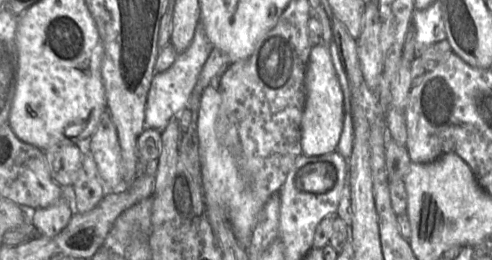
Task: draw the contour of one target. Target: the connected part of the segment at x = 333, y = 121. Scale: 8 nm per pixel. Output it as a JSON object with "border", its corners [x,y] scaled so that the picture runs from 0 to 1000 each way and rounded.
{"border":[[[638,173],[630,200],[620,296],[622,392],[612,473],[614,592],[650,600],[681,585],[699,481],[699,365],[691,331],[669,181]]]}

